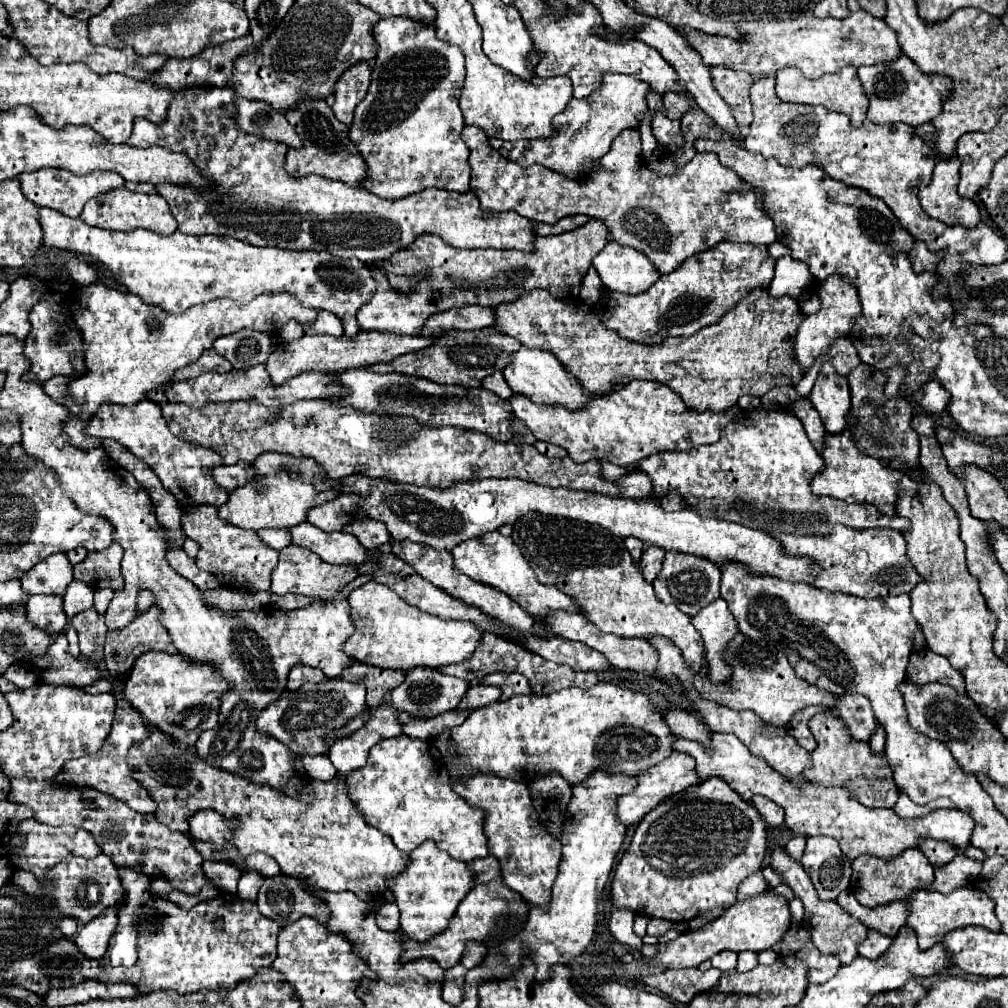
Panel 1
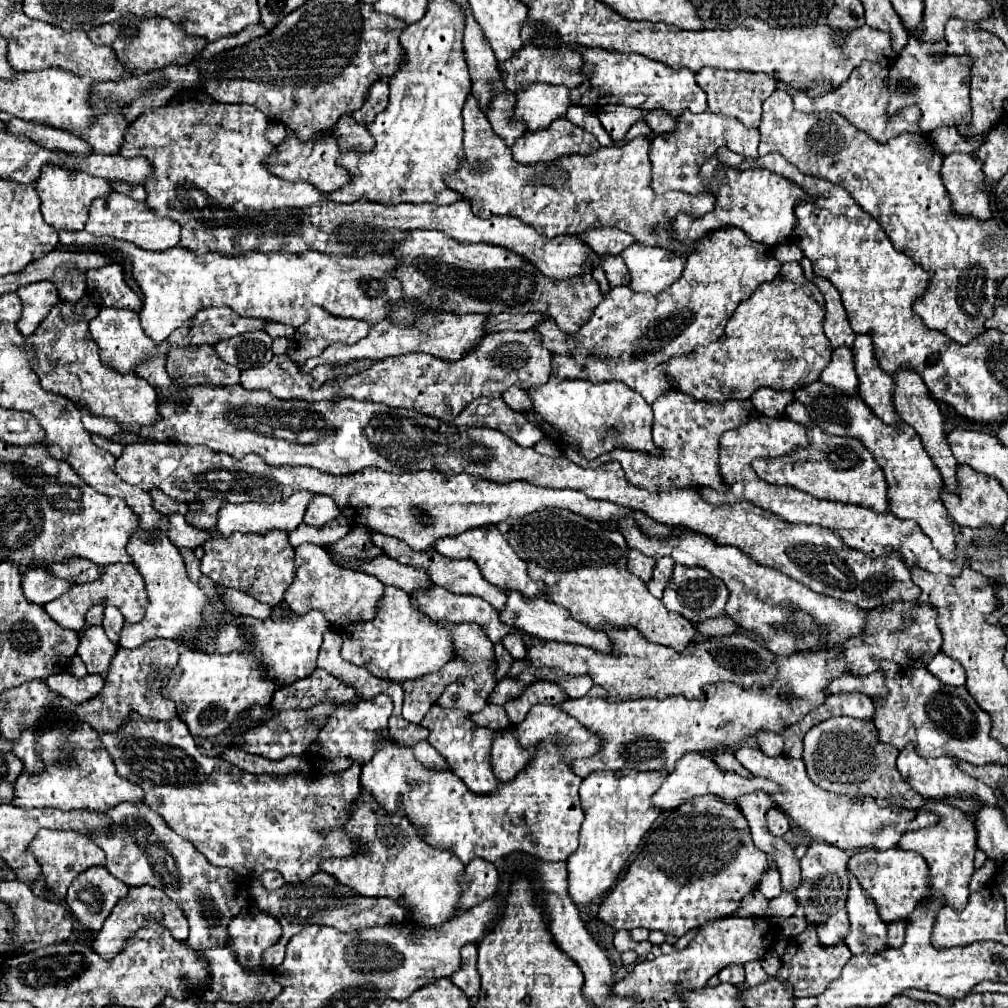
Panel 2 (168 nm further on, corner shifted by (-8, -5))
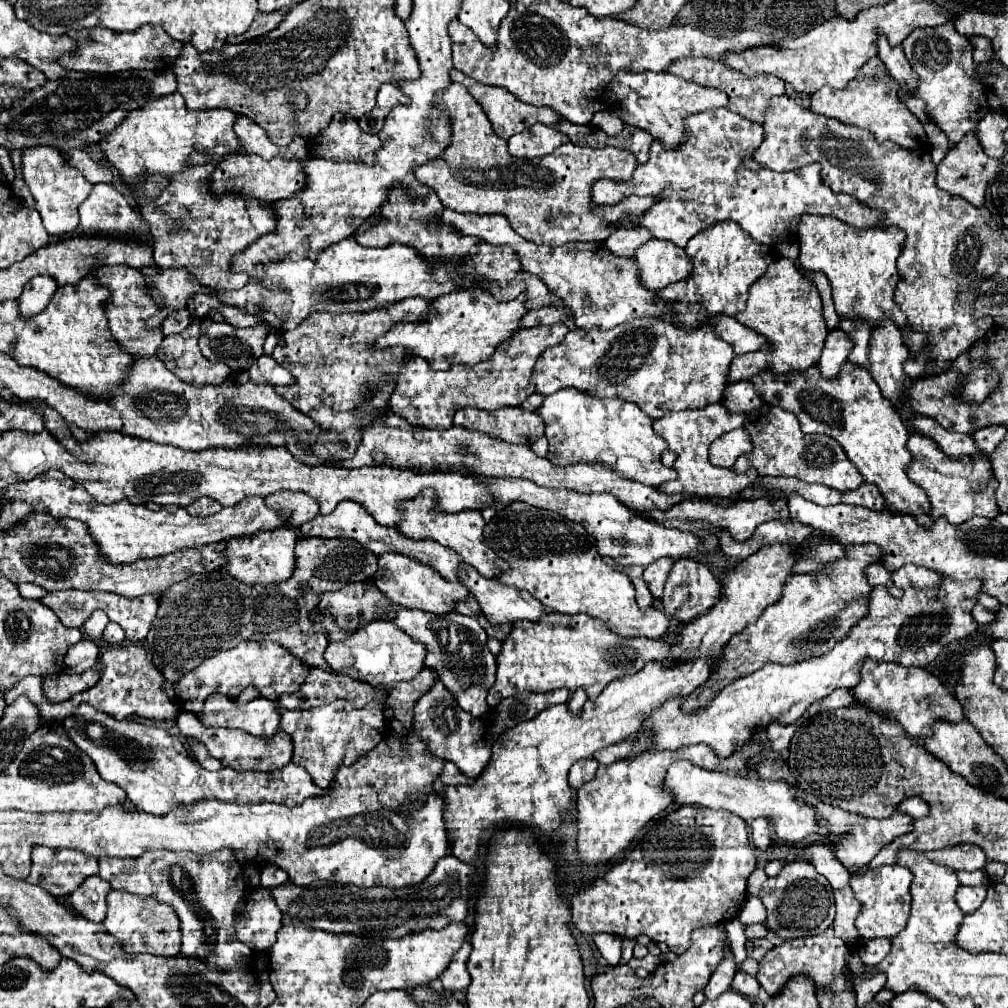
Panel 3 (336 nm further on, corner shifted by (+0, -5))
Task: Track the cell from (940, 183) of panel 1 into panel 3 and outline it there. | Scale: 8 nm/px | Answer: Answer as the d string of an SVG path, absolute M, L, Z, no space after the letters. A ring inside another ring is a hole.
M968 132L968 136L964 136L954 148L950 148L948 154L944 156L944 160L938 164L936 186L942 188L942 190L946 190L946 192L950 192L950 194L956 194L956 196L968 200L976 208L982 208L984 206L986 186L992 180L992 176L998 174L998 172L1000 172L1000 162L994 160L994 158L988 158L982 152L976 134Z

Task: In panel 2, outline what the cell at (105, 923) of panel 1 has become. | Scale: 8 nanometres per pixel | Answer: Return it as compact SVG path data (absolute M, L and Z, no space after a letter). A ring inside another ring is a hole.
M138 886L138 888L130 888L128 894L114 906L114 910L108 916L108 920L104 922L102 930L92 940L92 950L98 952L102 958L112 960L116 954L120 954L124 950L124 942L134 938L134 934L140 928L144 928L148 922L158 922L160 926L168 928L172 932L174 940L186 940L188 938L188 922L186 922L186 916L180 912L178 904L174 900L170 900L160 888Z

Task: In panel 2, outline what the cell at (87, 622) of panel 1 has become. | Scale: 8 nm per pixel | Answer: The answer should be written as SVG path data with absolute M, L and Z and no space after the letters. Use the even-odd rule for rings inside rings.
M90 626L82 632L80 636L80 646L78 646L78 656L86 664L88 674L106 674L112 656L116 654L118 646L104 636L102 626Z

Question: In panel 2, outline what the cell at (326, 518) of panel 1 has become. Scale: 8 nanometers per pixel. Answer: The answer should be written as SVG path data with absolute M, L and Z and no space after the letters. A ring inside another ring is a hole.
M316 494L308 504L304 522L310 526L320 526L320 524L326 524L328 520L334 520L336 516L340 516L340 510L336 508L334 500L328 496Z

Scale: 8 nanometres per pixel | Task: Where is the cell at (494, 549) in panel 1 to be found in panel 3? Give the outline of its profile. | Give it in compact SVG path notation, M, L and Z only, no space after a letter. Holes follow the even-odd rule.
M424 490L414 500L408 500L404 504L404 516L398 530L412 540L436 540L438 544L458 552L466 564L474 566L486 578L498 578L510 568L504 560L500 560L500 556L496 556L496 552L492 552L492 548L484 540L484 518L480 512L458 512L456 516L440 514L434 510L434 500L436 494L432 490Z

